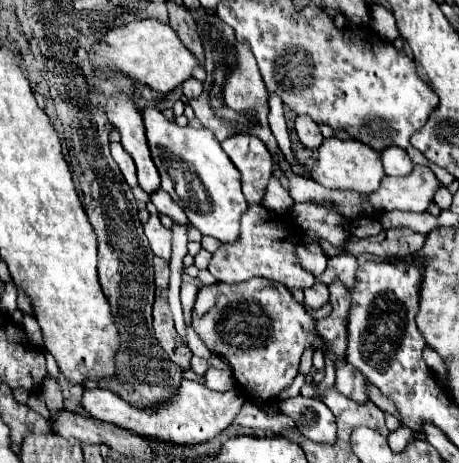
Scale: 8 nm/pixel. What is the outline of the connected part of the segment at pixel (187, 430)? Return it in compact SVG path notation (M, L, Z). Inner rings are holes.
M185 380L185 382L181 382L181 388L171 402L159 404L159 406L147 408L147 410L135 408L135 406L127 404L125 400L121 400L117 394L113 394L109 390L101 390L101 388L85 390L79 404L91 418L101 420L101 422L111 422L133 434L155 436L159 440L173 442L173 444L199 444L199 442L207 442L211 438L215 438L219 432L229 428L233 424L235 416L239 414L243 402L245 400L241 398L241 394L237 390L215 392L215 390L209 390L205 384Z

